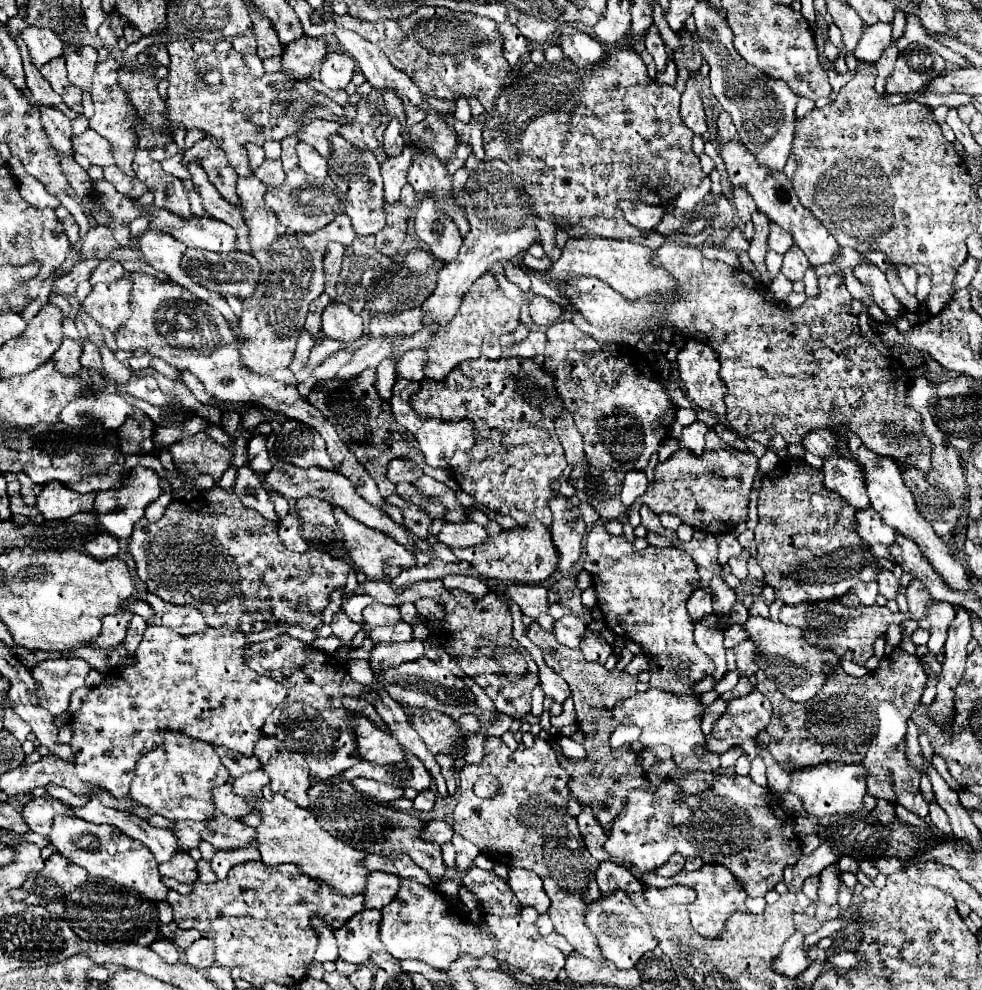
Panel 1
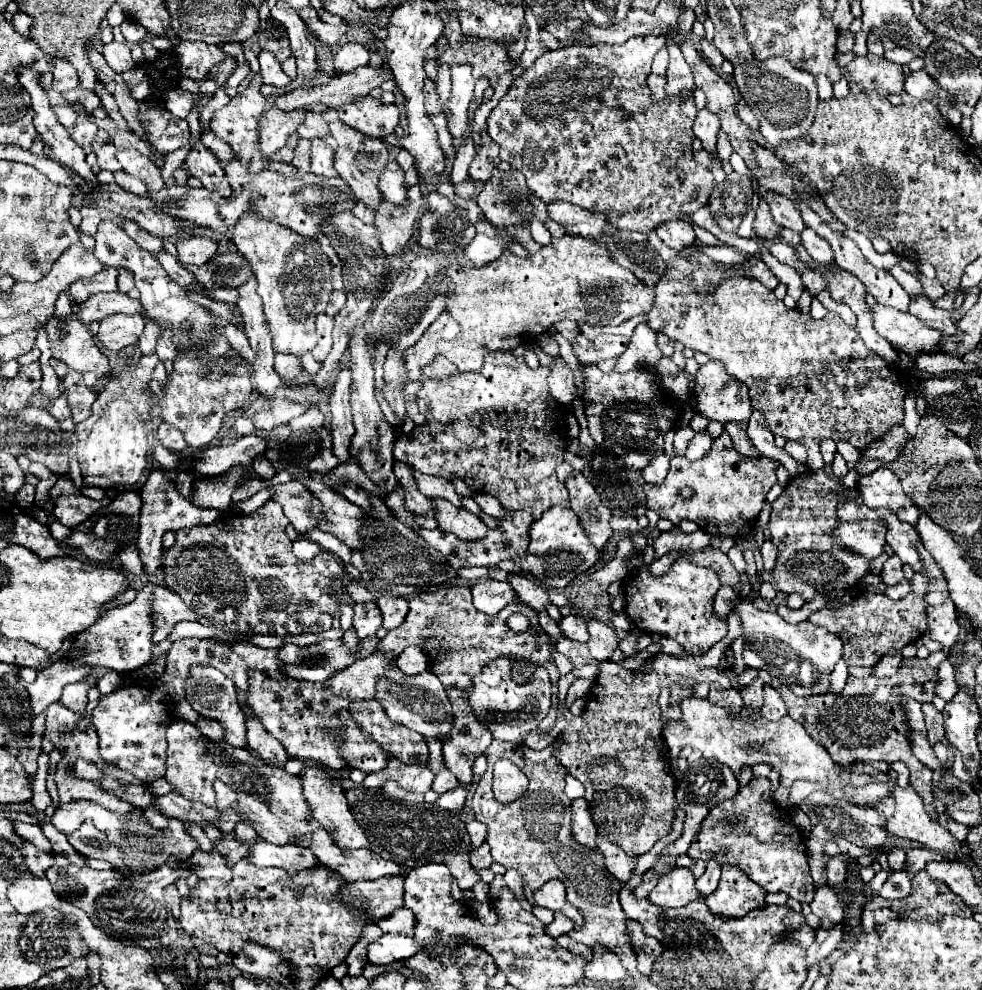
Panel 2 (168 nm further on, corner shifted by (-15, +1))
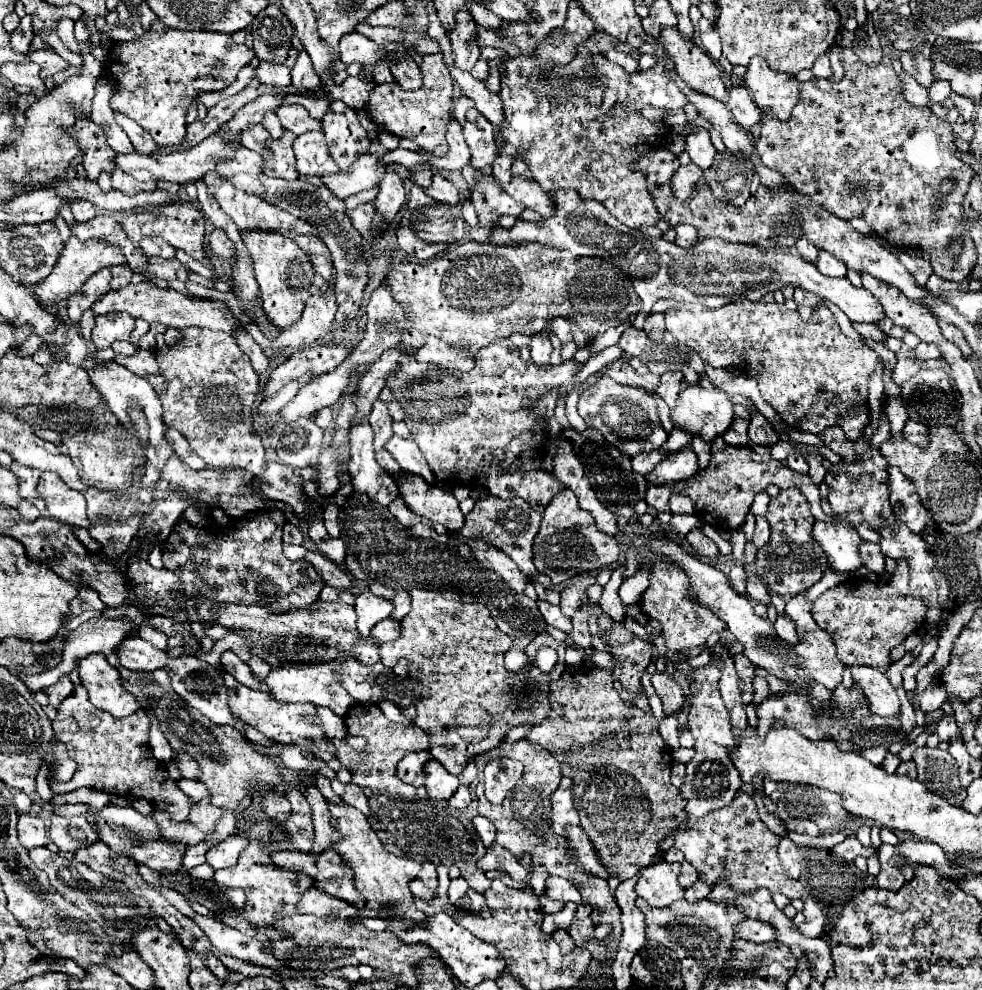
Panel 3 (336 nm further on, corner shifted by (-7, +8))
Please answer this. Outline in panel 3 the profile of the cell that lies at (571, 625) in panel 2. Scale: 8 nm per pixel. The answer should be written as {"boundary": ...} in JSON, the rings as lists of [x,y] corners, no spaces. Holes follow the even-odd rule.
{"boundary":[[[537,600],[537,606],[539,606],[539,610],[541,610],[541,614],[543,614],[543,618],[545,618],[547,624],[551,624],[551,626],[567,632],[567,634],[573,630],[571,620],[567,616],[563,616],[563,612],[561,612],[559,606],[549,604],[547,600]]]}

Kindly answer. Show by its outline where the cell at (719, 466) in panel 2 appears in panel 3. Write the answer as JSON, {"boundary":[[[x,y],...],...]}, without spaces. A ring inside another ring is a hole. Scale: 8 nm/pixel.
{"boundary":[[[717,436],[711,444],[711,462],[705,470],[699,470],[695,476],[675,482],[675,484],[653,484],[647,482],[647,490],[645,490],[645,502],[649,506],[653,506],[655,510],[667,510],[669,506],[669,496],[673,492],[683,492],[687,494],[693,502],[695,502],[695,514],[715,526],[715,530],[723,532],[723,530],[737,530],[743,522],[745,516],[753,504],[753,496],[757,492],[763,492],[769,484],[775,484],[779,488],[789,488],[791,484],[795,484],[797,488],[801,488],[803,496],[809,500],[811,504],[811,514],[817,520],[829,520],[829,516],[825,516],[825,512],[821,510],[821,498],[819,498],[819,488],[811,482],[811,478],[805,474],[797,474],[791,468],[783,466],[779,460],[767,456],[767,454],[757,454],[751,448],[735,448],[725,444],[725,440],[721,436]]]}

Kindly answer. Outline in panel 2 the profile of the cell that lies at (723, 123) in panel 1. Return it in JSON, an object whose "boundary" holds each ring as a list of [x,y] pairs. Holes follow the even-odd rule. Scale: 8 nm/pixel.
{"boundary":[[[743,99],[737,103],[737,117],[739,117],[745,125],[749,125],[749,129],[757,129],[757,127],[759,127],[759,121],[755,119],[755,115],[753,115],[751,109],[747,107],[747,103],[743,103]]]}

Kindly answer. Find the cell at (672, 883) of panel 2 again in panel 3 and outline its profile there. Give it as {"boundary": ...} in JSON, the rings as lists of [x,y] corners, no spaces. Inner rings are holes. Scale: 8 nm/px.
{"boundary":[[[657,862],[653,866],[647,866],[639,870],[639,882],[637,882],[637,894],[655,908],[665,908],[673,904],[675,900],[683,898],[685,888],[679,886],[677,876],[681,872],[679,862]]]}

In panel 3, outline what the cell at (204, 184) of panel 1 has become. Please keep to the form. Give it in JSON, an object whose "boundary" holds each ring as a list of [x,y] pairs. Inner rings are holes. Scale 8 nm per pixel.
{"boundary":[[[216,171],[208,172],[203,179],[207,190],[211,192],[211,196],[217,200],[217,204],[221,206],[221,210],[233,218],[233,222],[237,224],[237,228],[261,228],[261,230],[275,230],[275,232],[281,232],[289,238],[295,238],[299,234],[315,234],[315,228],[305,222],[305,220],[299,220],[295,216],[291,216],[289,212],[277,208],[277,206],[271,206],[267,204],[265,200],[261,200],[259,196],[255,194],[247,194],[243,190],[237,190],[229,180],[222,178]]]}

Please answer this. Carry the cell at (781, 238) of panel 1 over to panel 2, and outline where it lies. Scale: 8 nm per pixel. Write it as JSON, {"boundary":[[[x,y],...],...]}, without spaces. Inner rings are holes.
{"boundary":[[[807,227],[807,229],[801,233],[801,239],[803,239],[803,247],[807,249],[807,253],[809,253],[817,263],[821,263],[821,265],[831,265],[831,263],[835,261],[833,251],[831,251],[831,245],[829,245],[823,237],[819,237],[813,229]]]}

